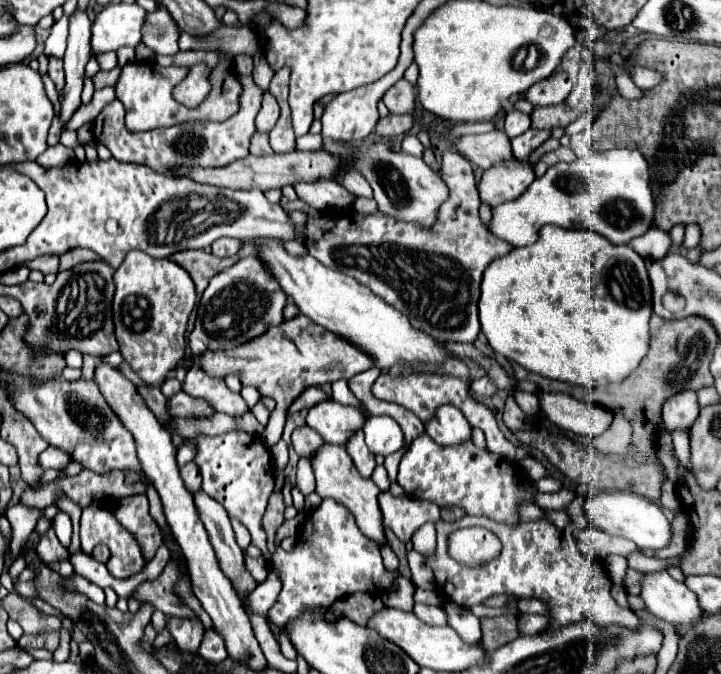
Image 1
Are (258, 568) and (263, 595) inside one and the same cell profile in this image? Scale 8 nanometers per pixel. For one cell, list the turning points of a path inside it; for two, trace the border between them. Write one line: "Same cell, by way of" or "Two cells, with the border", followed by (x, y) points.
Two cells, with the border (258, 583), (263, 583), (263, 581), (265, 581), (265, 579), (267, 578), (269, 567), (271, 565)

